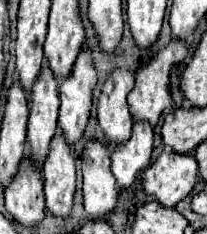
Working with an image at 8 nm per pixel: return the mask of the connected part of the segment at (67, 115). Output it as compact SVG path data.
M83 46L77 56L77 62L73 64L73 74L69 74L65 82L59 82L59 128L63 130L63 136L69 144L75 144L81 138L89 122L91 96L95 84L97 72L93 66L91 50Z

